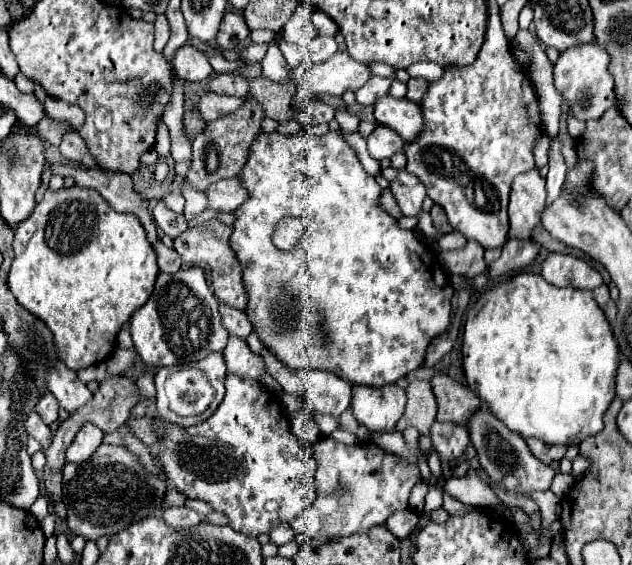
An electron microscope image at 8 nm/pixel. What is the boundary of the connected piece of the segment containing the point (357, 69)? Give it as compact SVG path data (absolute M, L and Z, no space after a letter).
M341 44L341 50L337 50L333 58L321 64L313 64L309 70L305 70L305 76L299 80L299 84L307 84L313 94L343 96L345 90L355 92L369 78L369 64L353 60L347 48Z

